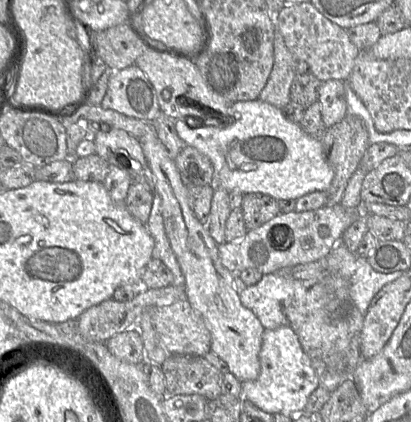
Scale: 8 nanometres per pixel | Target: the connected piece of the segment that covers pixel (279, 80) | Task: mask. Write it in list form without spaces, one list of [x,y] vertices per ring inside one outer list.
[[[275,30],[273,40],[274,63],[259,100],[283,109],[290,99],[290,87],[296,75],[298,61],[285,45],[282,35]]]

